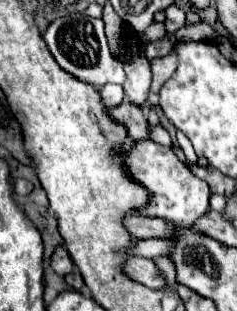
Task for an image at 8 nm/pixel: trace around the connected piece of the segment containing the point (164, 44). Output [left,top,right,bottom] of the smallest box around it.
[145,33,177,61]

